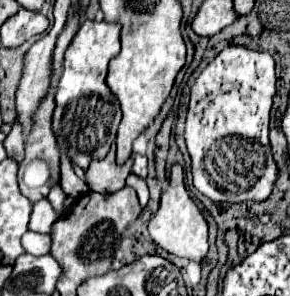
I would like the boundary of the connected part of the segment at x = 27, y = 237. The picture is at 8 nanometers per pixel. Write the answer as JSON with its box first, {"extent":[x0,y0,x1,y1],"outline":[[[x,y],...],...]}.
{"extent":[21,231,51,257],"outline":[[[27,231],[27,233],[21,237],[21,245],[23,245],[25,253],[39,257],[39,255],[49,253],[49,249],[51,249],[51,237],[49,237],[49,235],[35,233],[35,231]]]}

